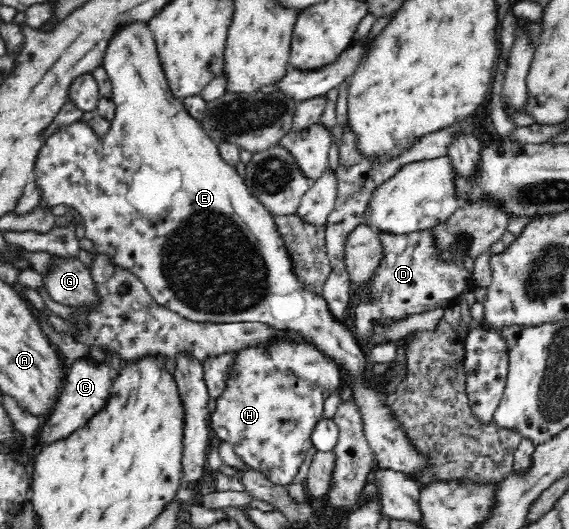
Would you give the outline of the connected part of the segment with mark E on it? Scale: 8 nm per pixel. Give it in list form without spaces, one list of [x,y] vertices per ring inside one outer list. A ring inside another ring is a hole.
[[[132,22],[132,24],[128,24],[127,27],[120,28],[118,34],[116,34],[116,36],[114,36],[114,38],[112,38],[111,42],[108,44],[108,50],[106,51],[106,54],[104,56],[102,66],[106,69],[109,82],[112,85],[112,100],[116,104],[115,115],[114,118],[112,118],[110,128],[108,132],[104,134],[104,136],[100,136],[98,133],[95,132],[95,129],[92,128],[90,124],[83,123],[82,121],[77,121],[76,123],[70,124],[68,127],[62,128],[56,135],[53,135],[50,139],[47,139],[44,142],[44,144],[41,146],[41,149],[39,150],[37,162],[35,163],[35,168],[32,173],[32,179],[35,180],[36,184],[40,187],[41,190],[42,197],[40,198],[39,206],[41,206],[42,208],[51,209],[56,205],[63,204],[70,208],[73,208],[74,210],[77,210],[81,215],[84,227],[86,228],[85,237],[93,242],[93,251],[98,253],[106,253],[112,256],[112,259],[114,259],[114,263],[128,269],[128,271],[132,272],[132,274],[136,275],[138,279],[140,279],[140,281],[144,283],[144,286],[147,288],[147,291],[152,295],[152,298],[158,304],[164,305],[166,308],[172,310],[172,312],[175,312],[177,315],[182,316],[182,318],[201,323],[227,323],[228,321],[236,321],[237,323],[262,323],[267,324],[269,327],[272,327],[276,331],[295,332],[297,335],[300,335],[303,340],[309,342],[310,344],[313,344],[313,346],[316,347],[324,356],[327,356],[329,359],[332,359],[333,363],[340,368],[340,371],[344,372],[344,377],[348,377],[348,380],[350,380],[350,382],[347,382],[345,384],[349,385],[350,392],[352,393],[351,401],[356,405],[356,408],[360,413],[363,424],[363,433],[365,439],[367,440],[367,443],[369,444],[369,447],[373,450],[377,464],[376,467],[381,468],[385,471],[400,472],[402,474],[405,474],[410,480],[417,481],[418,484],[422,485],[424,472],[427,472],[428,464],[431,464],[431,460],[430,457],[426,455],[426,453],[420,451],[420,449],[416,447],[414,443],[412,443],[411,437],[408,436],[407,428],[404,427],[402,423],[400,423],[400,419],[396,417],[395,413],[392,412],[391,405],[388,404],[389,391],[386,390],[386,386],[388,386],[390,382],[394,382],[394,379],[390,380],[390,378],[388,378],[389,373],[386,376],[379,377],[376,376],[376,374],[370,374],[370,372],[368,372],[368,362],[366,362],[368,358],[366,358],[366,354],[364,353],[365,350],[362,350],[363,343],[359,340],[359,337],[355,335],[350,317],[346,319],[336,318],[336,316],[332,315],[331,308],[328,307],[328,301],[324,299],[324,295],[318,295],[318,293],[306,290],[306,286],[304,286],[304,283],[300,281],[300,277],[298,276],[298,273],[296,273],[296,270],[294,268],[294,263],[292,263],[291,252],[288,250],[287,245],[284,243],[282,234],[279,232],[275,219],[276,216],[272,215],[272,213],[254,195],[251,194],[251,192],[248,190],[248,185],[245,183],[244,178],[242,178],[242,176],[238,174],[235,166],[228,165],[227,162],[223,160],[218,144],[216,144],[211,137],[207,136],[207,133],[203,130],[203,127],[195,118],[195,116],[191,116],[191,114],[188,113],[188,110],[183,106],[181,100],[172,93],[170,83],[168,83],[168,78],[166,76],[166,73],[164,73],[164,69],[162,68],[163,64],[160,60],[160,55],[158,54],[153,34],[150,32],[150,29],[147,27],[147,24]]]

